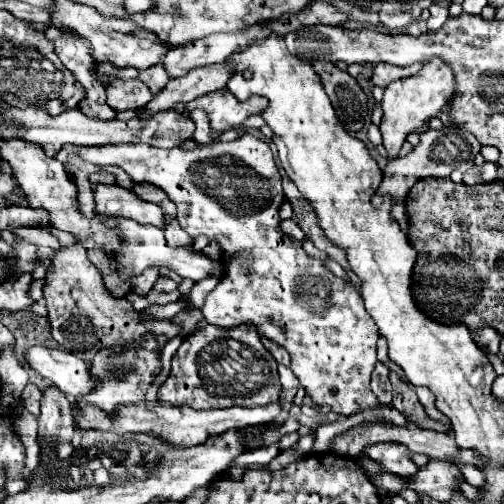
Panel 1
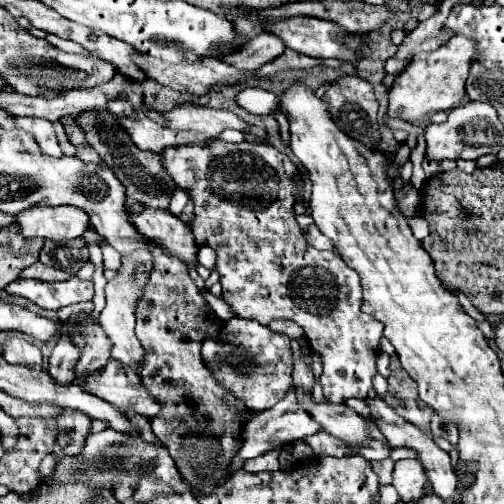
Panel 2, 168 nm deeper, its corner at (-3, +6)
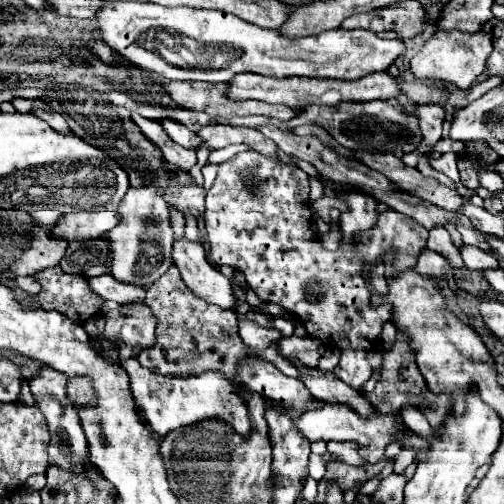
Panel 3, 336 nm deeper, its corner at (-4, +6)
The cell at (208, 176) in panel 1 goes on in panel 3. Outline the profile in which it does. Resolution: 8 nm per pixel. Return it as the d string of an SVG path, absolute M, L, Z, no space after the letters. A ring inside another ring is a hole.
M255 150L235 154L233 160L223 162L219 166L213 186L205 196L203 212L207 240L211 244L211 262L217 266L231 266L241 272L261 302L271 302L289 312L295 312L295 316L303 322L311 338L317 338L319 342L339 350L339 364L333 368L333 374L349 386L355 386L355 390L361 390L373 372L367 360L367 352L373 348L375 340L379 340L383 324L391 318L389 304L379 304L377 308L371 306L371 294L363 282L363 274L365 270L371 272L372 286L377 294L384 296L388 292L388 286L381 255L385 250L393 248L397 252L395 266L399 270L413 268L417 264L419 252L427 244L429 230L411 216L405 216L397 210L387 210L379 214L375 228L357 234L357 246L347 246L339 252L329 252L321 246L317 238L313 238L315 230L309 220L309 190L309 176L301 168L279 158L263 156Z

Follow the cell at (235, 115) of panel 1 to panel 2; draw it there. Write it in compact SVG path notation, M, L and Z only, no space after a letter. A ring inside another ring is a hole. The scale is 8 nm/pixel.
M246 88L238 94L236 102L248 110L250 114L258 114L258 116L264 116L264 114L270 114L274 112L276 108L276 96L268 90L262 90L262 88Z

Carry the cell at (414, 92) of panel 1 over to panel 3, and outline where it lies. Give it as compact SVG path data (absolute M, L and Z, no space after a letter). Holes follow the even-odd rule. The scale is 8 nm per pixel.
M457 30L439 32L433 34L433 38L423 44L423 48L411 58L409 64L413 76L419 80L439 80L445 84L453 84L459 90L469 90L471 84L477 80L477 76L483 74L485 60L491 50L493 50L491 34L487 32L475 32L475 34L457 32Z

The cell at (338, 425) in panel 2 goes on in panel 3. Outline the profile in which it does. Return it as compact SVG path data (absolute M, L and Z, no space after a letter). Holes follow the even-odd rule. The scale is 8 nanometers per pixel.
M247 358L239 368L239 378L251 390L259 392L261 396L269 396L271 400L287 408L295 408L301 412L319 408L319 400L309 394L299 378L285 376L271 362Z

